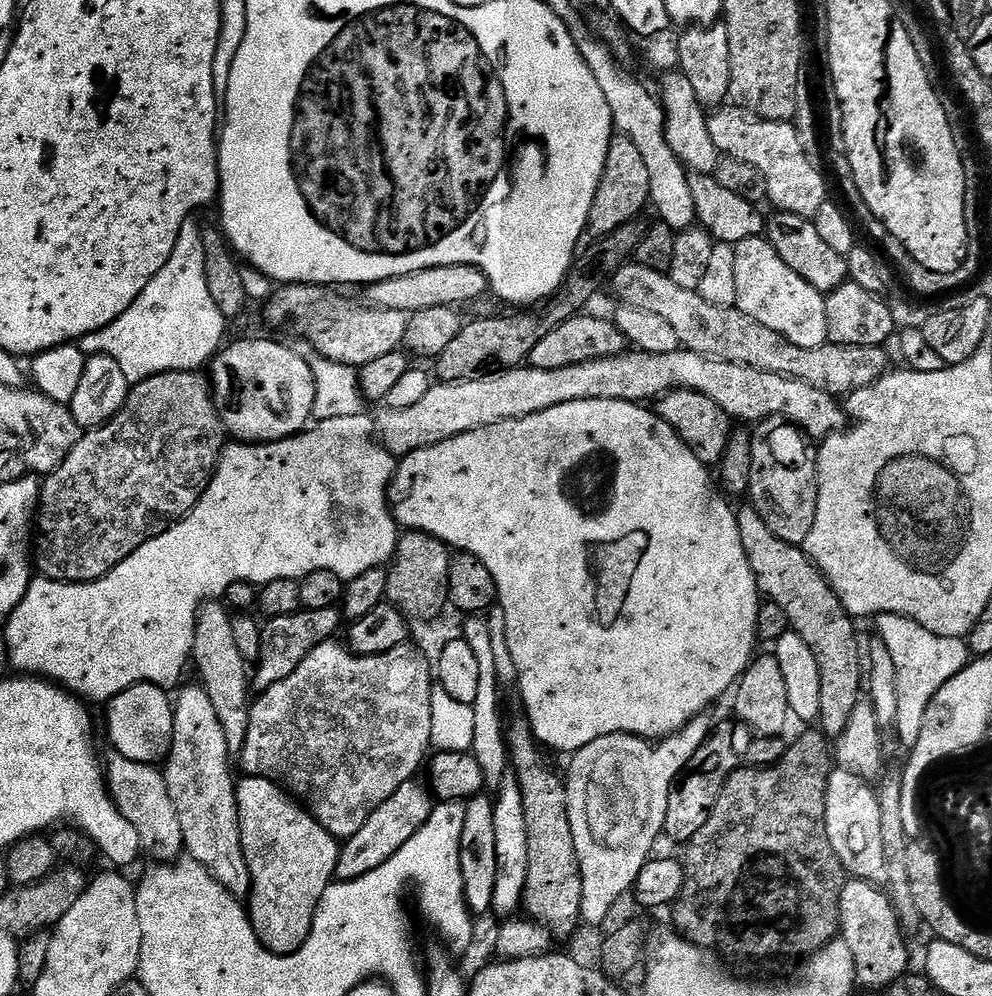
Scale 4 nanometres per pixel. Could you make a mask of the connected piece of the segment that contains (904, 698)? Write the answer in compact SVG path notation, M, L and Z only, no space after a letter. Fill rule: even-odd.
M886 614L875 621L876 628L883 639L890 642L894 666L898 670L898 686L900 687L900 709L894 725L894 732L900 735L905 749L912 749L918 742L918 734L922 726L922 718L926 718L926 710L938 694L938 690L954 674L958 674L970 663L967 643L961 638L942 638L938 634L925 632L918 622L905 616Z

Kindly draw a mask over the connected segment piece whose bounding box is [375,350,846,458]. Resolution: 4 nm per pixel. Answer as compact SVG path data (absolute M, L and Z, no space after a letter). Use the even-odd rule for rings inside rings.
M625 350L618 356L578 362L574 366L564 366L558 370L519 366L504 371L489 371L485 375L464 381L433 383L432 388L426 390L426 395L415 406L406 406L406 410L385 407L384 413L375 417L376 436L387 452L403 458L414 450L446 442L463 432L485 428L497 424L499 420L526 418L530 414L562 406L562 402L625 400L639 404L655 401L680 388L689 388L692 392L710 398L710 402L714 402L714 406L722 406L724 413L731 416L733 421L759 422L769 418L783 418L796 425L805 437L816 442L822 442L832 433L841 431L846 424L846 412L841 405L840 408L836 405L839 404L837 397L801 380L763 372L750 366L702 358L702 354L687 350L670 354Z

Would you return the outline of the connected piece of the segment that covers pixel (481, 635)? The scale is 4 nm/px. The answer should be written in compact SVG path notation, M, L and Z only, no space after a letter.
M472 614L467 617L464 624L462 639L474 650L478 658L478 698L474 698L472 709L474 710L474 742L471 754L482 766L485 785L492 790L499 789L506 773L510 768L508 758L508 741L506 739L506 720L500 717L500 691L502 685L496 678L494 666L494 650L490 639L490 626L487 619L480 614Z

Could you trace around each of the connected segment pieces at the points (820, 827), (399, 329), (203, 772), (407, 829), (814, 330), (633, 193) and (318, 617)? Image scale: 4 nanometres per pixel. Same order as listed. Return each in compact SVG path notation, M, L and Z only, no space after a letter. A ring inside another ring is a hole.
M813 730L813 732L804 732L784 753L780 756L780 761L777 764L772 764L769 768L740 768L729 771L727 780L724 781L722 786L722 794L718 794L718 802L714 802L714 810L710 810L710 818L706 818L706 826L702 826L702 830L698 830L698 834L694 834L694 838L687 841L686 848L688 853L682 856L682 863L684 865L684 889L680 895L680 899L675 904L671 905L670 913L672 912L672 924L677 933L683 936L685 940L690 941L694 946L704 949L709 954L719 954L724 956L753 956L756 960L764 960L767 956L800 956L799 958L807 958L812 955L813 952L822 950L826 947L831 940L837 939L840 931L840 899L842 898L842 890L846 883L846 873L842 862L834 854L834 846L830 846L830 838L826 834L826 786L828 785L828 779L832 773L834 767L834 748L830 743L829 737L825 736L823 732L819 730Z
M289 284L275 290L264 308L265 318L276 328L292 323L297 337L308 340L318 354L336 363L359 370L403 345L409 313L355 304L339 296L339 291L318 284Z
M193 682L189 688L183 688L174 696L174 738L162 768L164 781L170 790L170 802L174 802L174 810L178 810L178 822L182 822L182 838L187 855L197 860L231 896L244 898L252 891L252 879L246 866L246 854L242 850L236 801L237 781L232 780L233 761L228 755L226 734L223 733L222 722L218 722L218 714L210 703L210 694L206 694L204 687Z
M413 778L398 786L398 790L394 790L394 794L390 794L390 798L386 798L386 802L382 802L382 806L378 806L378 810L374 810L370 818L366 818L366 826L362 826L358 834L343 841L336 867L337 881L353 880L362 878L362 874L370 874L370 870L382 866L382 862L386 862L406 841L418 834L434 807L431 791L418 781L419 779Z
M764 236L746 238L746 242L734 245L734 271L738 285L736 307L745 312L754 322L770 326L782 338L794 346L813 348L828 343L826 330L825 293L814 290L774 250L774 246Z
M617 135L610 142L608 157L602 178L598 182L598 190L594 194L594 202L588 215L587 235L599 238L611 234L620 226L625 226L631 220L641 215L640 211L650 204L649 171L634 142L624 135Z
M339 607L327 608L326 610L301 610L286 617L274 617L260 629L262 634L262 654L257 658L254 665L254 675L250 684L257 693L270 690L282 678L290 678L294 670L322 642L333 639L342 625L342 612Z

